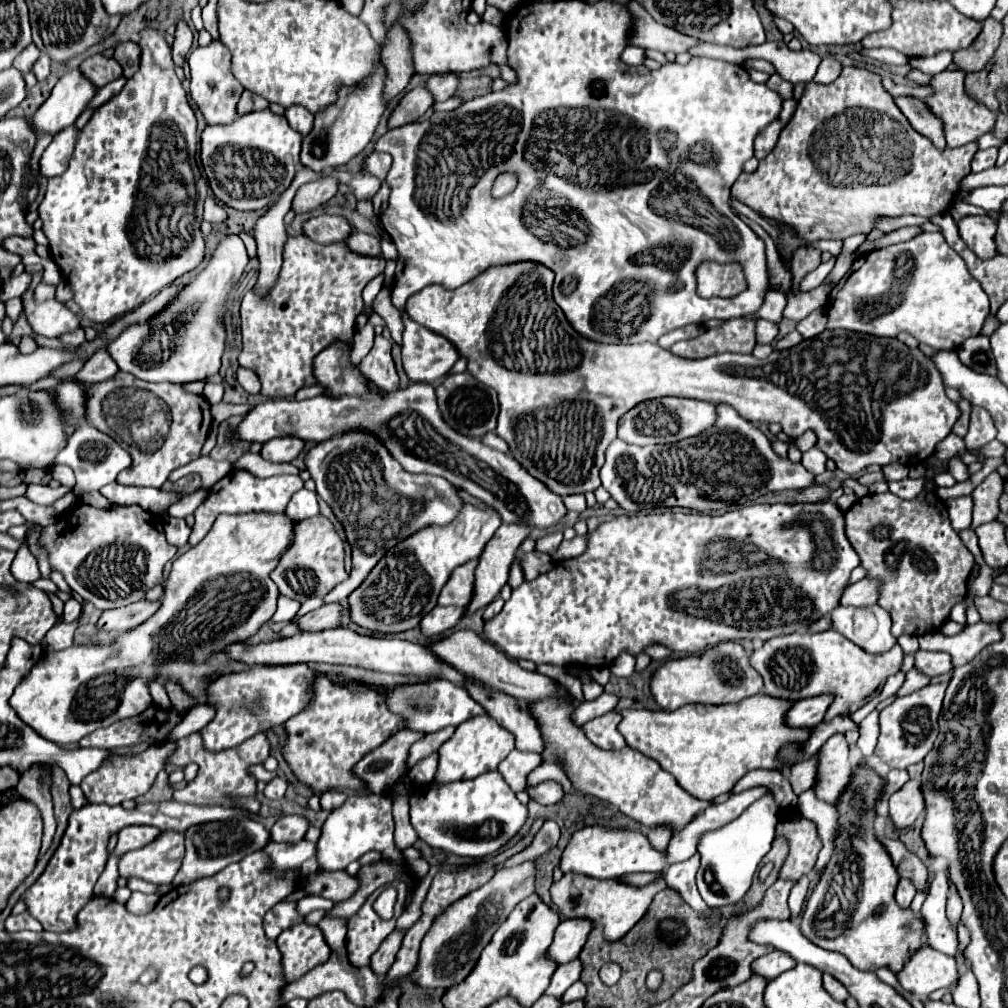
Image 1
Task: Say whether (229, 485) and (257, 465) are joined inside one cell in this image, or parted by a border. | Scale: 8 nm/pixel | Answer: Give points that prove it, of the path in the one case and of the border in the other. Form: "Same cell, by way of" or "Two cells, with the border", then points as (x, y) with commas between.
Two cells, with the border (231, 471), (245, 470), (260, 478), (269, 478), (277, 475), (298, 475), (305, 481)

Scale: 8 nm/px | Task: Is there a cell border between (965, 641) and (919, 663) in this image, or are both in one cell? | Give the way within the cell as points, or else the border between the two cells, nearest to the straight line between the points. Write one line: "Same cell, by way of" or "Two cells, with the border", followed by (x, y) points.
Two cells, with the border (919, 649), (927, 651), (945, 652), (946, 654), (949, 654), (953, 668)

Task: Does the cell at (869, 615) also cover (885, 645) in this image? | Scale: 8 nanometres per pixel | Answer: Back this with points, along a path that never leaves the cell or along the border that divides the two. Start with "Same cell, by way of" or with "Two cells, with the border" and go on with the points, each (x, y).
Same cell, by way of (866, 643)

